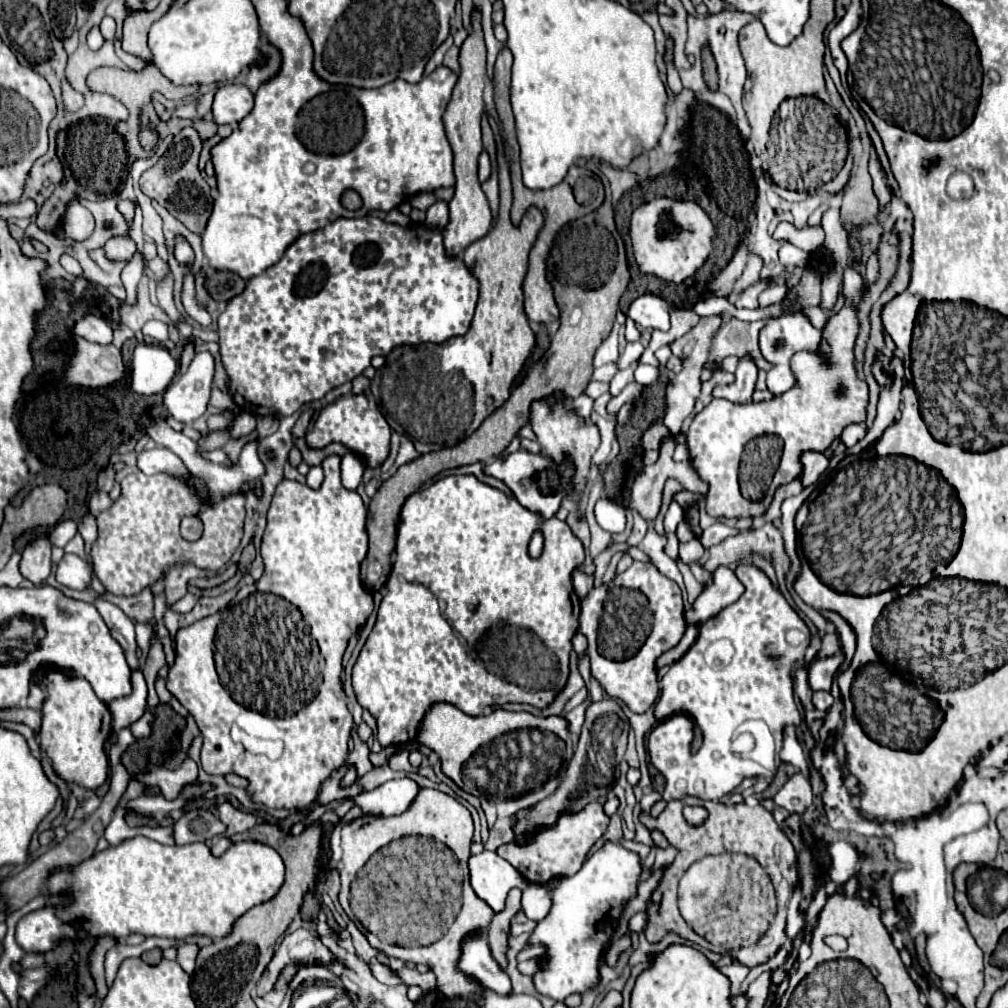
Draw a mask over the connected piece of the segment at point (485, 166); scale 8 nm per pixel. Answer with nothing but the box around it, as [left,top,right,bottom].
[478,152,492,182]

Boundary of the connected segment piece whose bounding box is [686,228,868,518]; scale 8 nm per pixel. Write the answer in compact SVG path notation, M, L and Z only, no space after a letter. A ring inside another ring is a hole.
M860 228L848 230L848 266L842 278L842 294L844 304L836 308L836 314L828 320L824 330L824 340L820 352L796 352L790 360L792 370L796 374L798 384L784 392L782 396L774 396L768 402L752 402L752 404L732 404L728 400L712 400L700 414L694 416L688 430L688 450L690 460L698 474L710 484L706 494L706 512L710 516L726 516L726 518L746 518L760 516L764 508L770 504L772 494L778 486L792 482L802 474L802 452L824 452L834 438L842 434L848 424L866 420L868 406L868 384L858 378L856 362L854 362L854 346L860 330L858 320L858 304L866 292L866 278L860 276L852 268L854 262L862 256L862 242L858 238ZM838 388L844 388L844 396L838 396ZM776 434L784 441L780 466L774 474L774 480L766 492L766 496L758 502L746 500L740 494L738 484L738 466L742 448L756 436Z

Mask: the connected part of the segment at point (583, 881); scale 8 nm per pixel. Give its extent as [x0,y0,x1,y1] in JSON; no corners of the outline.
[526,842,642,1002]

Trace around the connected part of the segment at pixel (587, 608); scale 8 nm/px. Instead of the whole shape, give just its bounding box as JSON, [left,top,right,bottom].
[580,562,686,714]

